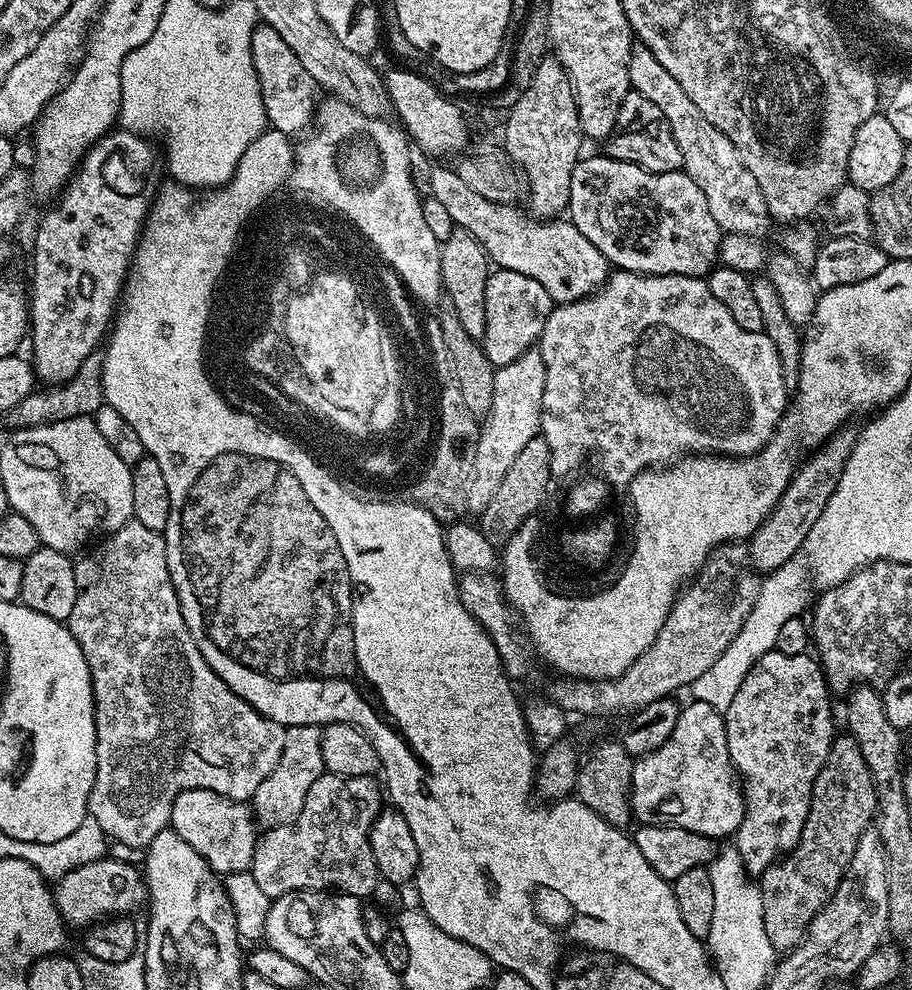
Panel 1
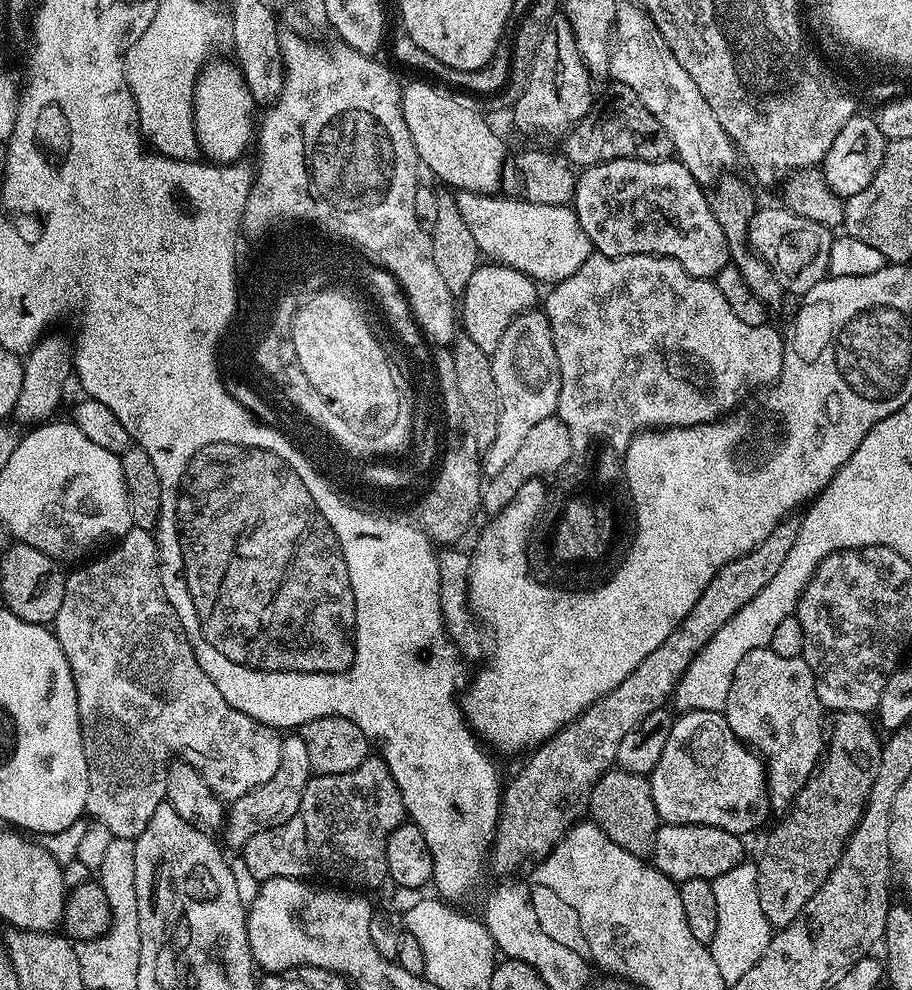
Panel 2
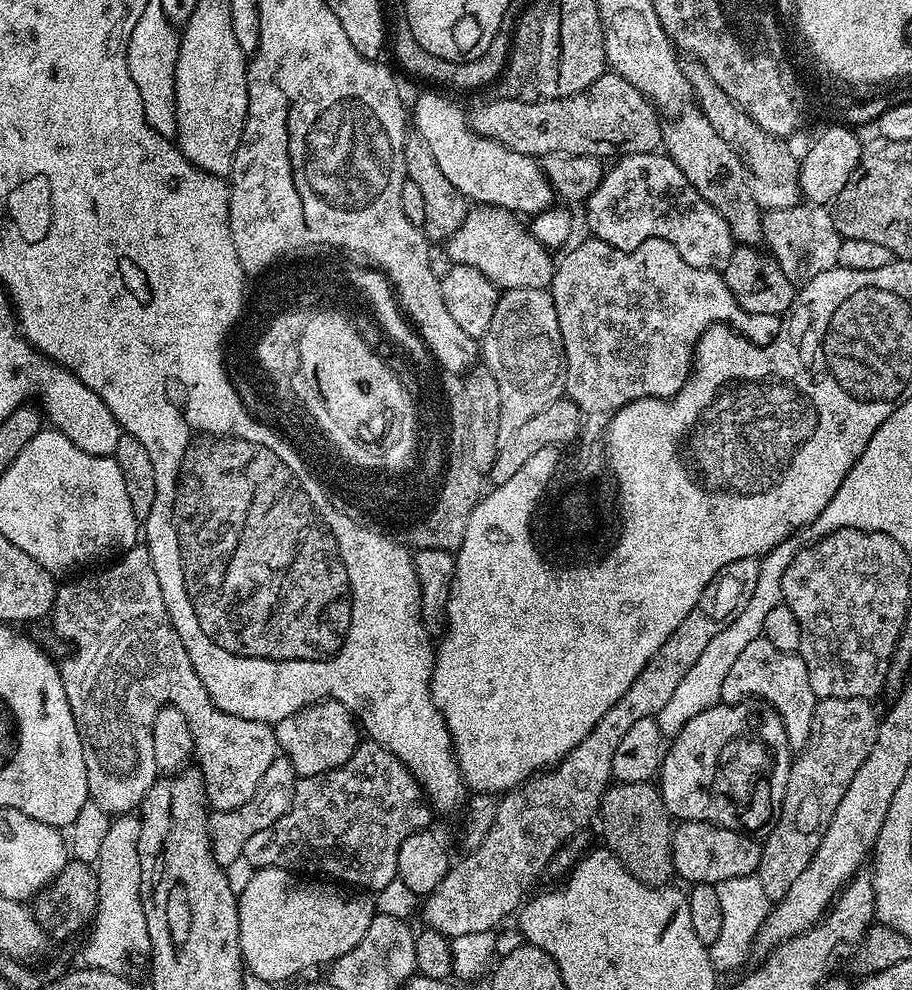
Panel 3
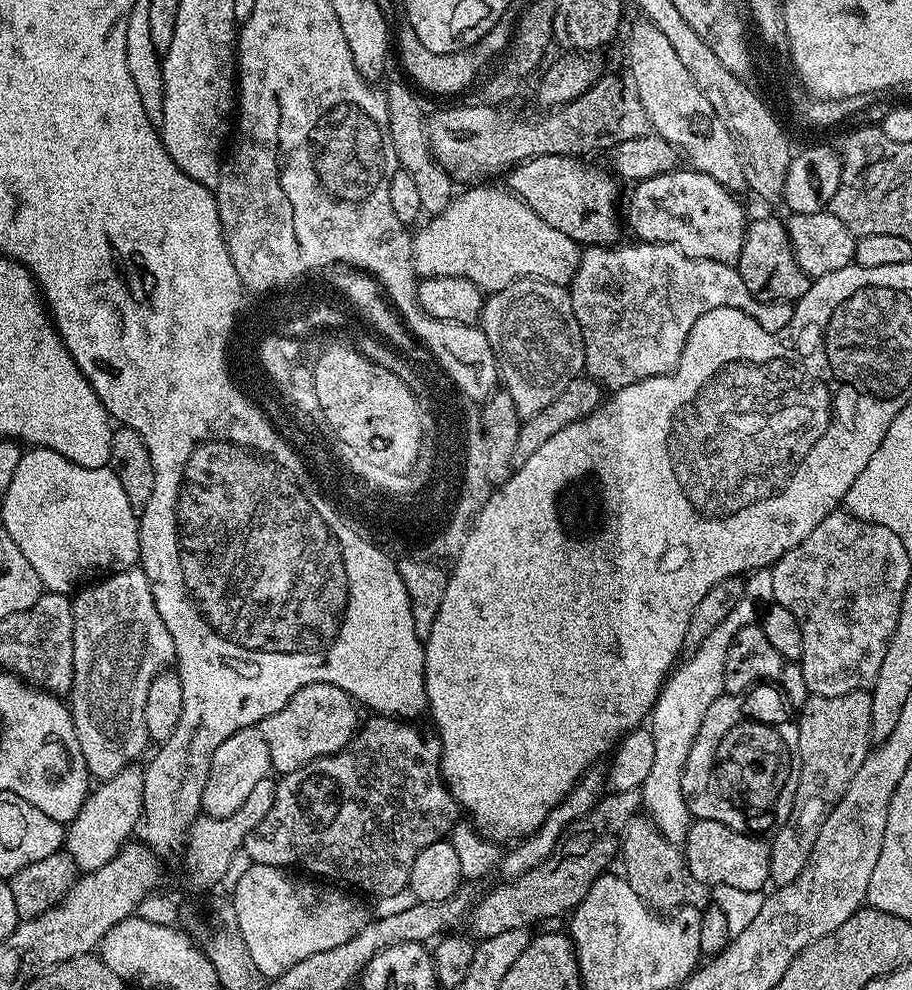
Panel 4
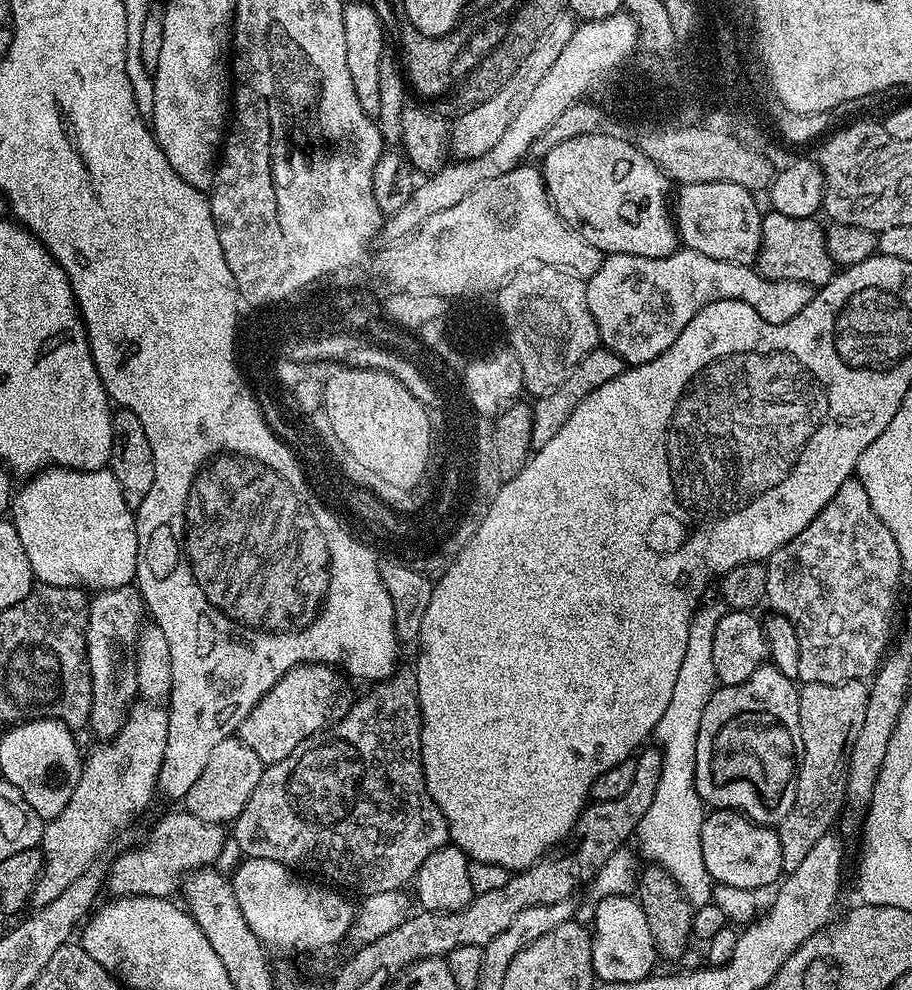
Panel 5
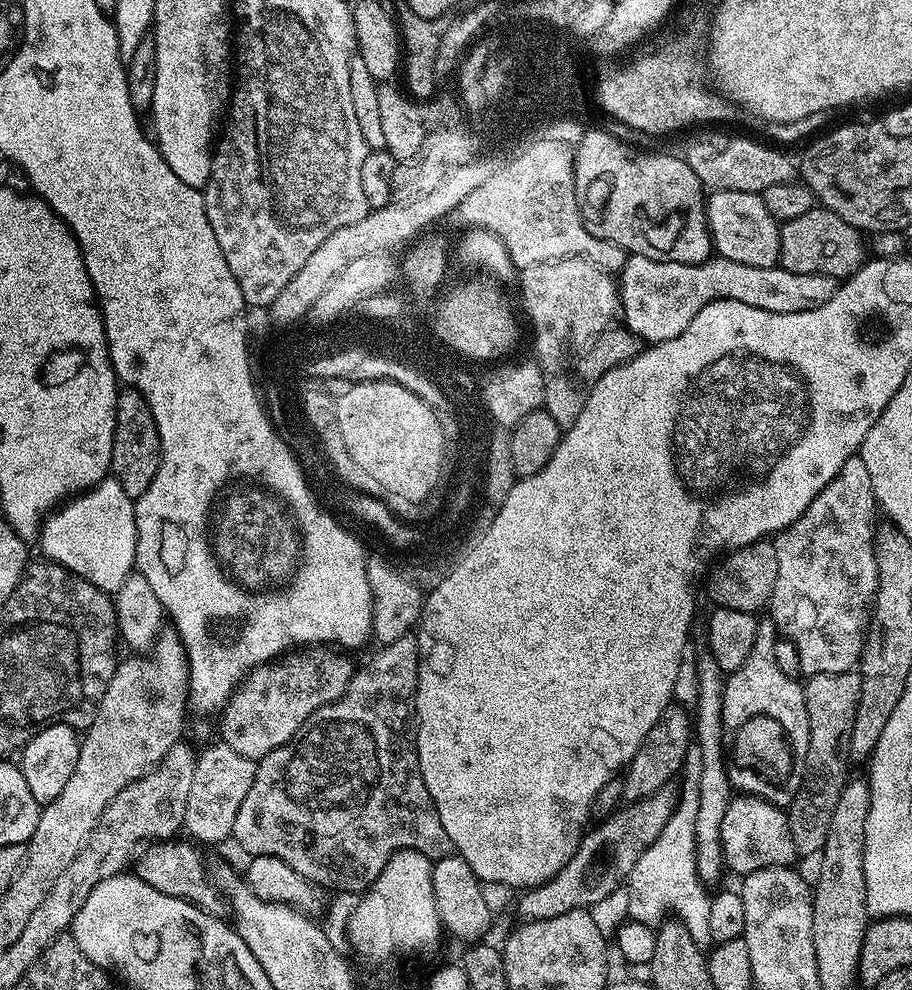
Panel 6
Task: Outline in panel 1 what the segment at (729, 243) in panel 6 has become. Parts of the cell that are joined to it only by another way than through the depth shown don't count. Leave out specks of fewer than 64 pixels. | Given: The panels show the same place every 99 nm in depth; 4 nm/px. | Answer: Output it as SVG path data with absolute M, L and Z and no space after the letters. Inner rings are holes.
M607 154L601 156L588 156L576 161L574 170L570 174L570 198L566 209L572 224L578 226L582 238L594 242L594 246L608 259L609 265L625 272L646 272L649 276L661 276L662 274L678 274L679 276L699 276L707 277L713 268L717 267L718 257L720 255L720 242L722 233L718 222L714 222L714 214L710 214L710 206L706 202L706 194L698 190L698 185L689 178L683 170L679 172L651 172L637 164L627 164L621 160L613 160Z

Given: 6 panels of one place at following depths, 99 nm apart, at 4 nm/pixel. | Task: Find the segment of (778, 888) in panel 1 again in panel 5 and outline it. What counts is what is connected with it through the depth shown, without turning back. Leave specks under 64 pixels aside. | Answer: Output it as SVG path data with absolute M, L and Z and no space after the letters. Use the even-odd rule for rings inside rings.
M851 680L841 684L814 682L813 684L804 684L800 688L798 718L800 719L800 750L802 755L796 769L794 806L790 810L790 814L786 814L786 818L778 825L785 873L798 870L798 866L802 866L802 861L806 859L806 854L810 854L814 842L818 842L818 838L829 835L833 831L832 823L835 822L840 808L842 812L845 807L848 755L854 746L854 738L858 738L858 730L862 730L862 721L866 718L867 701L868 684L862 680Z

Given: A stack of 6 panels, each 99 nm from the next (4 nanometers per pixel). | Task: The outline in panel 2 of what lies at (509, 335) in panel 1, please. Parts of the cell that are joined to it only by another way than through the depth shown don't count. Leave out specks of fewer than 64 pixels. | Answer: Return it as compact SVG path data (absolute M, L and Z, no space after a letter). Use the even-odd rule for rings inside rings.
M481 263L474 270L474 274L470 274L470 282L466 282L462 293L464 301L459 301L458 304L463 335L469 336L481 350L491 354L498 342L502 342L502 334L513 318L537 307L536 288L537 281L531 280L518 270L506 267L505 264Z

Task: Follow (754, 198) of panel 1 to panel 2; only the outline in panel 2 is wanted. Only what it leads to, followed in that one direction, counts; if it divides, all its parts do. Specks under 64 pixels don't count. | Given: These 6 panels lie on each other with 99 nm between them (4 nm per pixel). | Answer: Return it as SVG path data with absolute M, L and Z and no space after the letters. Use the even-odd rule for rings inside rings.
M621 3L616 9L616 27L612 42L612 57L608 63L608 76L616 79L622 87L629 88L636 95L633 97L638 103L646 110L650 110L650 114L654 114L658 122L662 122L662 130L670 134L675 159L684 164L686 170L690 170L690 174L699 184L709 186L708 184L714 183L727 168L734 167L736 160L738 164L738 149L726 134L726 130L722 130L722 122L714 118L714 110L710 110L706 98L702 98L702 90L698 90L698 86L694 86L694 82L690 79L690 74L686 74L686 70L678 66L678 58L674 58L674 54L666 46L662 34L656 29L648 13L635 3L632 4Z

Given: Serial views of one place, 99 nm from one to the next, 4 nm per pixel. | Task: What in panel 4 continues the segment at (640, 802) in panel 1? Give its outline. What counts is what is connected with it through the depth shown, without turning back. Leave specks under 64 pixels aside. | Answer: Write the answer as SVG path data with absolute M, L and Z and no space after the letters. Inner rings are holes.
M771 682L753 684L744 692L719 696L710 710L706 710L706 718L702 718L702 726L694 738L694 746L690 746L690 754L682 770L681 792L688 813L698 820L722 822L739 832L775 833L790 814L800 777L796 721L787 696Z

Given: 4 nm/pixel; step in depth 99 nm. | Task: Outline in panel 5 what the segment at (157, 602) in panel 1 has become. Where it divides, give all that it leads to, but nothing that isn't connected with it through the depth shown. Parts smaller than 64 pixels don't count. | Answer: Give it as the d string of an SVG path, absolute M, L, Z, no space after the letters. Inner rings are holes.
M132 584L96 592L88 605L86 650L92 679L92 709L88 723L90 732L101 736L101 741L107 742L120 732L130 705L137 699L136 639L145 620L144 597L140 589ZM229 738L220 744L214 754L210 754L210 762L206 762L206 770L202 777L202 786L194 792L194 811L202 822L231 825L242 814L250 794L254 794L254 786L262 778L266 765L238 738Z

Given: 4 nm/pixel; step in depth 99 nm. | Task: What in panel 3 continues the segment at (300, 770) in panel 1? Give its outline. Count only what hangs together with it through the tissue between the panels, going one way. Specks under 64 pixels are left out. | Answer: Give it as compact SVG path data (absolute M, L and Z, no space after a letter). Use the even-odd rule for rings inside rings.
M277 754L274 762L266 769L266 774L262 774L262 782L258 782L258 790L250 802L242 802L234 810L225 812L213 811L208 818L208 837L212 839L212 853L220 864L220 867L227 869L230 862L241 859L244 854L246 842L258 834L258 830L266 830L282 818L292 805L294 790L296 789L297 774L290 758L283 754Z

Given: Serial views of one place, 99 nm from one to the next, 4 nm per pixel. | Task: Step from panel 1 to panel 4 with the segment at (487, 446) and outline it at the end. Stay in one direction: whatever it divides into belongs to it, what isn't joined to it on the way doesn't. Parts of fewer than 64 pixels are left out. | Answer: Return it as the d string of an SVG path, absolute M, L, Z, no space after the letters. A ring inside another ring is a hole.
M521 278L510 286L491 293L484 301L484 311L479 323L500 366L503 387L510 394L516 412L521 418L546 410L550 402L561 392L569 380L584 372L584 343L578 322L572 309L572 293L563 284L551 284L545 280Z

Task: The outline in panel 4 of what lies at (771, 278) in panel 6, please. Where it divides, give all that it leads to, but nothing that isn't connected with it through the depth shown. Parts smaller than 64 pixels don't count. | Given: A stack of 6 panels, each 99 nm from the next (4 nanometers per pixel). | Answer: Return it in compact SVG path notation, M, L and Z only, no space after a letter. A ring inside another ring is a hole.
M647 242L631 243L632 244L621 243L619 246L585 247L580 253L578 270L574 274L570 285L574 318L578 322L580 333L582 334L582 342L584 343L584 372L605 389L615 390L622 386L630 386L636 380L645 380L651 376L665 376L666 373L674 371L678 358L682 358L682 350L686 346L686 338L690 334L690 326L694 326L694 322L698 322L698 318L702 318L702 314L706 314L710 310L737 308L746 314L750 314L754 318L754 322L758 322L758 326L762 326L762 330L766 330L767 332L782 330L782 326L786 326L786 322L790 322L793 305L789 303L789 301L754 299L750 294L750 289L746 287L746 282L742 282L742 274L731 264L690 258L686 254L682 254L682 250L678 250L669 244L649 244Z

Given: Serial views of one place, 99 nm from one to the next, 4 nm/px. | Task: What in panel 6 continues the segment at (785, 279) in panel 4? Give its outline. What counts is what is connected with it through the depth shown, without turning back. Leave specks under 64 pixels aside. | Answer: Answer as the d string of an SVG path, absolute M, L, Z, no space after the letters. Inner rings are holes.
M813 206L799 218L790 218L780 224L779 267L794 274L822 274L847 278L853 276L865 263L866 240L860 229L850 226L850 222L838 218L838 214L826 207Z

